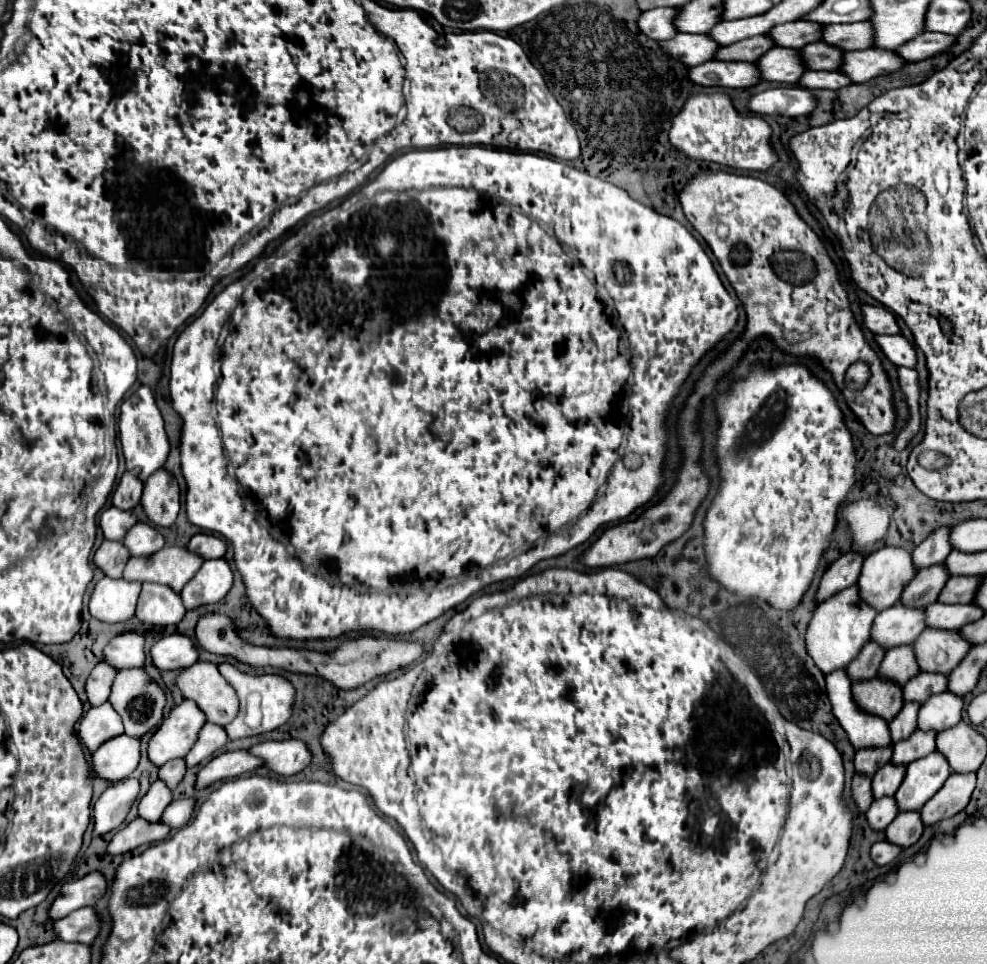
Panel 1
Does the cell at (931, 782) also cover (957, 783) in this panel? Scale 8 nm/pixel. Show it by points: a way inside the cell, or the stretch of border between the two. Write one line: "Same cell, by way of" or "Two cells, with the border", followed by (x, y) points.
Two cells, with the border (919, 812), (923, 805), (943, 787), (952, 772)

